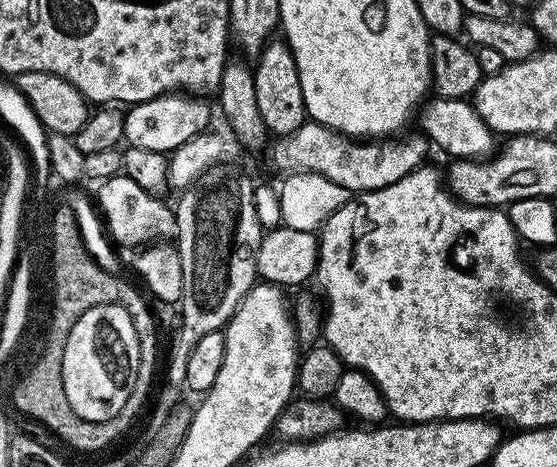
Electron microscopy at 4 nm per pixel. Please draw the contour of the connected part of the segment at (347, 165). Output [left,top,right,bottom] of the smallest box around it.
[273,119,428,194]

